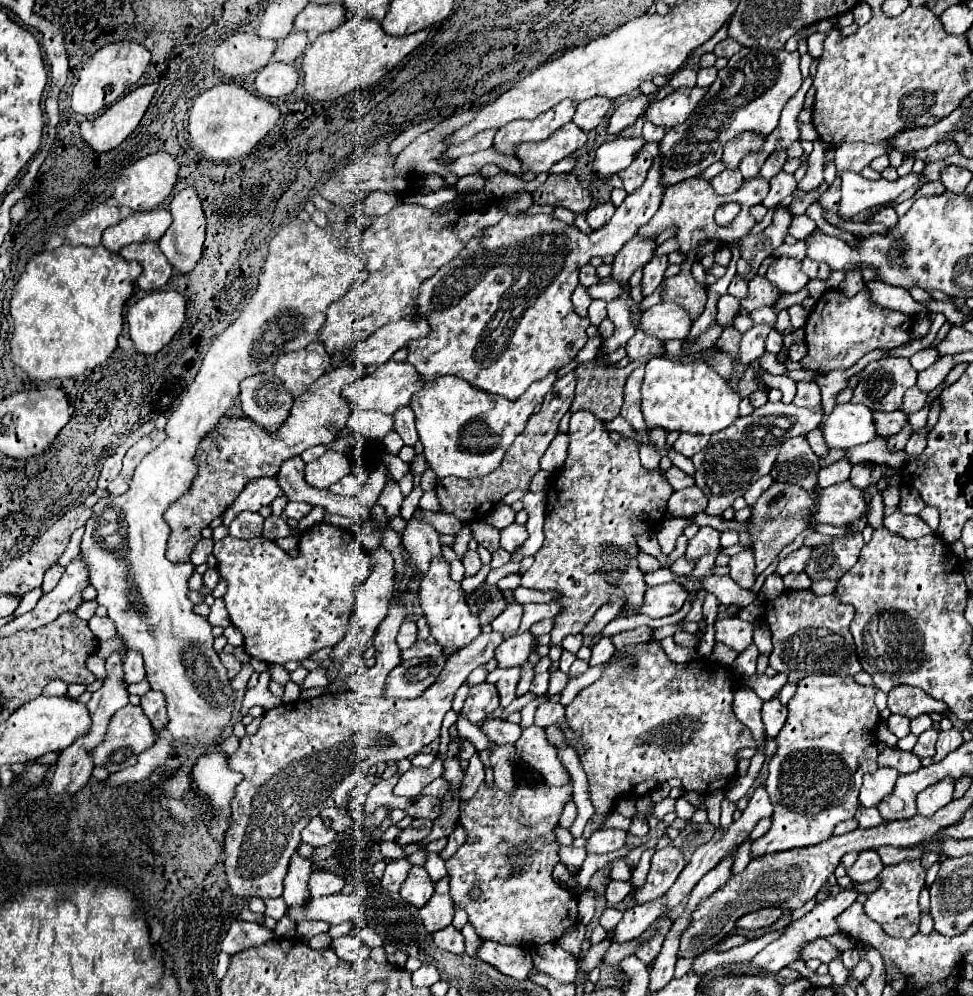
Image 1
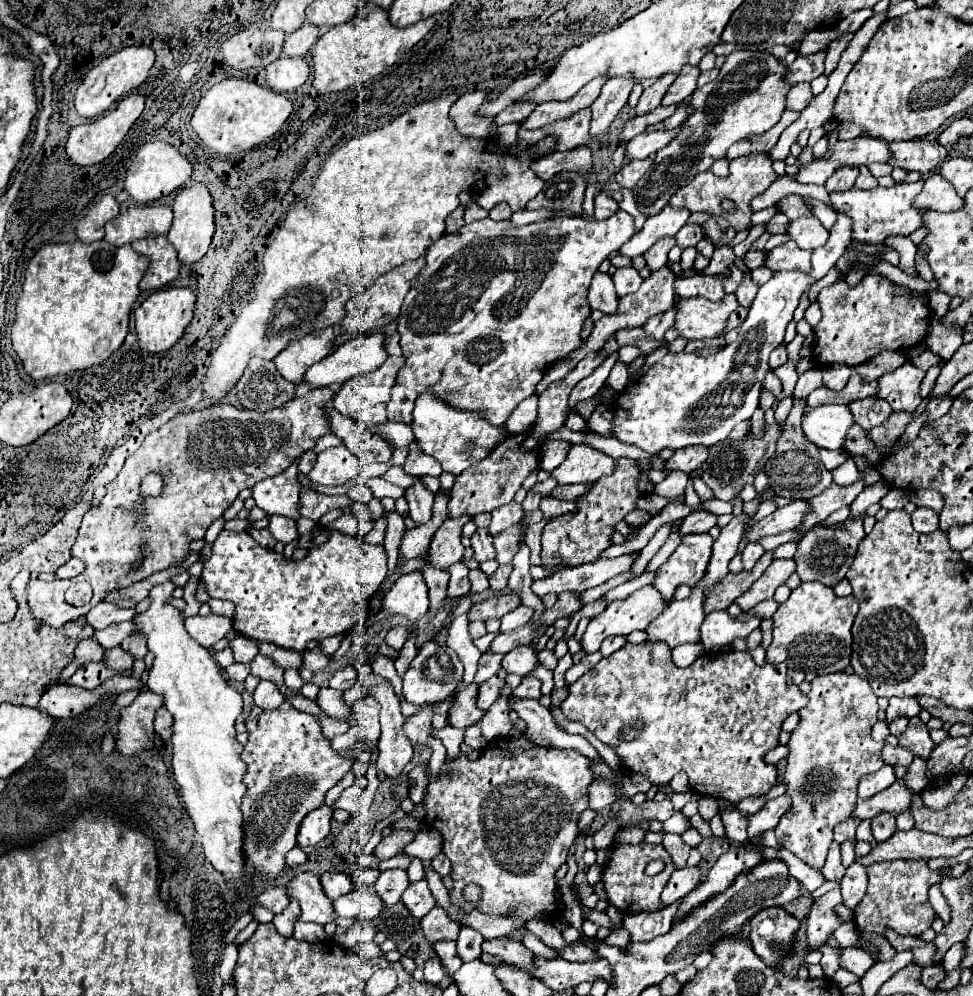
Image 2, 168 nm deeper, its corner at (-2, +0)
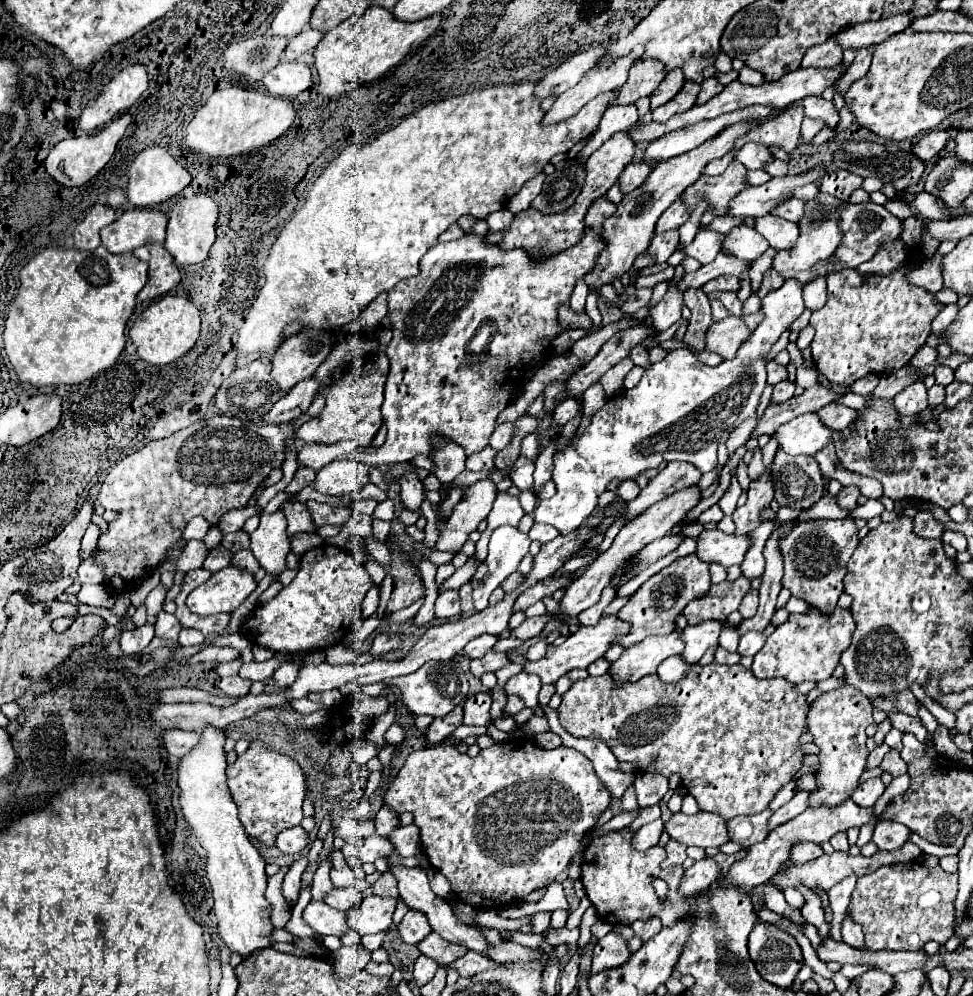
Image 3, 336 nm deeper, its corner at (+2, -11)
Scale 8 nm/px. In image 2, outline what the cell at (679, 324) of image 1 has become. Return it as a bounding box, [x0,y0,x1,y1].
[674,295,738,339]

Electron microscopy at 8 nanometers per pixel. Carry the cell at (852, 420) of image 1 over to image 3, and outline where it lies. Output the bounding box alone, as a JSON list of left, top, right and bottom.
[776,412,834,456]

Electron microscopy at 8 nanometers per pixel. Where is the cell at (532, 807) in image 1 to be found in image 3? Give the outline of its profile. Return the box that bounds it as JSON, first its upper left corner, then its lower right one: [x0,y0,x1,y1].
[384,740,610,908]

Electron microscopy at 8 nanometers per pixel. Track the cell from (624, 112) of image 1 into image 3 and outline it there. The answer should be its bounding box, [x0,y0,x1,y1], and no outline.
[650,70,684,110]

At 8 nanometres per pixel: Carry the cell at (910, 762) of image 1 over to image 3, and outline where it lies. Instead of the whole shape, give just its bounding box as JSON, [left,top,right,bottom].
[880,750,906,778]

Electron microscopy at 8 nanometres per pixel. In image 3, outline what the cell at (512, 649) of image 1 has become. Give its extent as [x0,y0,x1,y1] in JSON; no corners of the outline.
[506,672,542,710]

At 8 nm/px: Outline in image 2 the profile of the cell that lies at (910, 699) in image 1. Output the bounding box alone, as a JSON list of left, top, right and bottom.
[886,697,920,723]

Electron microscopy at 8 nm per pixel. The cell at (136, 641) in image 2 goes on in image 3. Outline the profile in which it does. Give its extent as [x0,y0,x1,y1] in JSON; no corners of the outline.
[120,624,154,656]

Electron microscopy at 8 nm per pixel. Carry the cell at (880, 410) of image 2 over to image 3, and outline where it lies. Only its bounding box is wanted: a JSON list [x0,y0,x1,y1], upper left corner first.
[818,404,862,432]

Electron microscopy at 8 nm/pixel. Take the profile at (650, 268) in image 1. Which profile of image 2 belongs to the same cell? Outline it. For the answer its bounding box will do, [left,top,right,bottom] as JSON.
[644,237,676,271]

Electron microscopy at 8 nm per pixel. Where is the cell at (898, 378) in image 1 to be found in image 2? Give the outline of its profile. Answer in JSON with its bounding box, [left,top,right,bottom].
[878,363,924,411]

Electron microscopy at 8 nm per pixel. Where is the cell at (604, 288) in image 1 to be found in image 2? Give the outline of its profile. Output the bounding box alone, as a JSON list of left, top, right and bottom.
[612,267,642,297]

